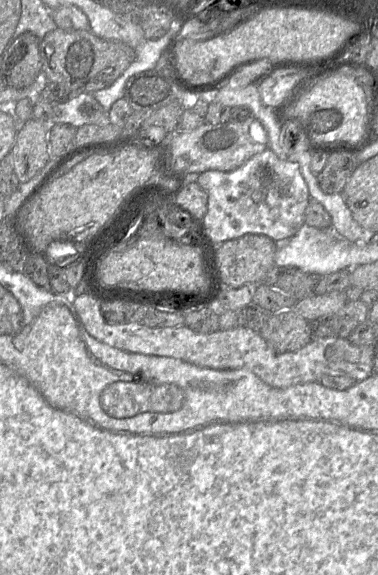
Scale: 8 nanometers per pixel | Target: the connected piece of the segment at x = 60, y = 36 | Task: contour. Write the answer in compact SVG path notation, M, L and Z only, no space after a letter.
M59 27L40 40L40 54L42 71L47 81L63 87L69 97L82 93L94 93L109 87L136 59L135 50L122 42L103 39L90 30L65 30Z

